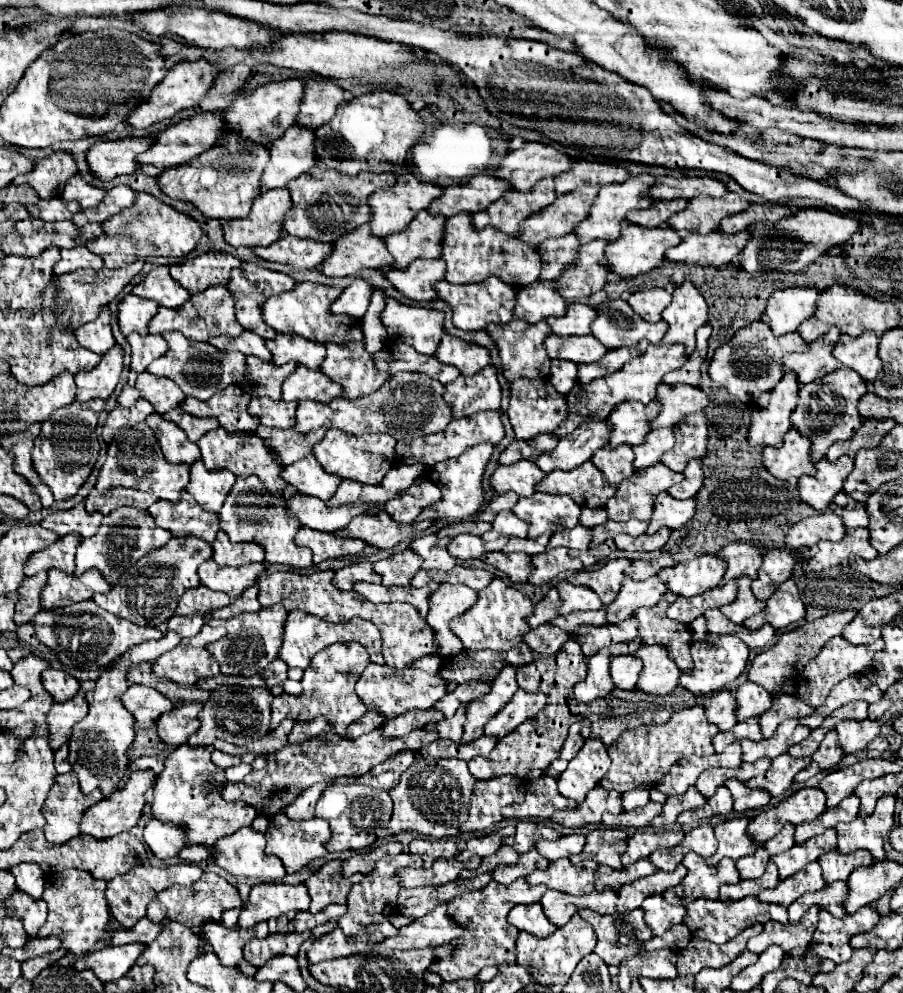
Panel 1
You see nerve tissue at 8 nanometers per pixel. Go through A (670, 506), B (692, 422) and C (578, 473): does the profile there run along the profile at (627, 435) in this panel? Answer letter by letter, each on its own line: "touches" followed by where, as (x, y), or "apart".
A: apart
B: apart
C: apart

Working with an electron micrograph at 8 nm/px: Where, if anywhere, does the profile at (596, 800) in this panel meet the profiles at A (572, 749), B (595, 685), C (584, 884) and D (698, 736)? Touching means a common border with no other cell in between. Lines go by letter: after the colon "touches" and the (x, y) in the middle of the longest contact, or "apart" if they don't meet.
A: apart
B: apart
C: apart
D: touches (609, 790)

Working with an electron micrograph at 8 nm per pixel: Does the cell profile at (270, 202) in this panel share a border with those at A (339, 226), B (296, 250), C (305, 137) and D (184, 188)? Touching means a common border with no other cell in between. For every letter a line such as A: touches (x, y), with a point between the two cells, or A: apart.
A: touches (288, 209)
B: touches (269, 244)
C: touches (273, 188)
D: touches (247, 214)

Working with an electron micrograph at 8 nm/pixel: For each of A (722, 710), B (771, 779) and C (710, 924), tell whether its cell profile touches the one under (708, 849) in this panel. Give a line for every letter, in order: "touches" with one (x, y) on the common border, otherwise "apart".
A: apart
B: apart
C: apart

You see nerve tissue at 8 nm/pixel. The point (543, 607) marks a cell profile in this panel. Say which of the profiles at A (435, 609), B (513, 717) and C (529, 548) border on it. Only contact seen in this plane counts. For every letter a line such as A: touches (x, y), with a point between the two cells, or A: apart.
A: apart
B: apart
C: apart

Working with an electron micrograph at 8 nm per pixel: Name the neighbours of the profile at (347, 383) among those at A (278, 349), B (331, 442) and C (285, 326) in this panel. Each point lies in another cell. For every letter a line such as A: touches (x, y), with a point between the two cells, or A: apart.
A: touches (324, 357)
B: apart
C: touches (343, 343)

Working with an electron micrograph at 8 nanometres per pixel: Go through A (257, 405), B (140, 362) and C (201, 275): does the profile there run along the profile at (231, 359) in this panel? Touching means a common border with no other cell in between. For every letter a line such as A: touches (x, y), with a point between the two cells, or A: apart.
A: apart
B: touches (160, 355)
C: apart

